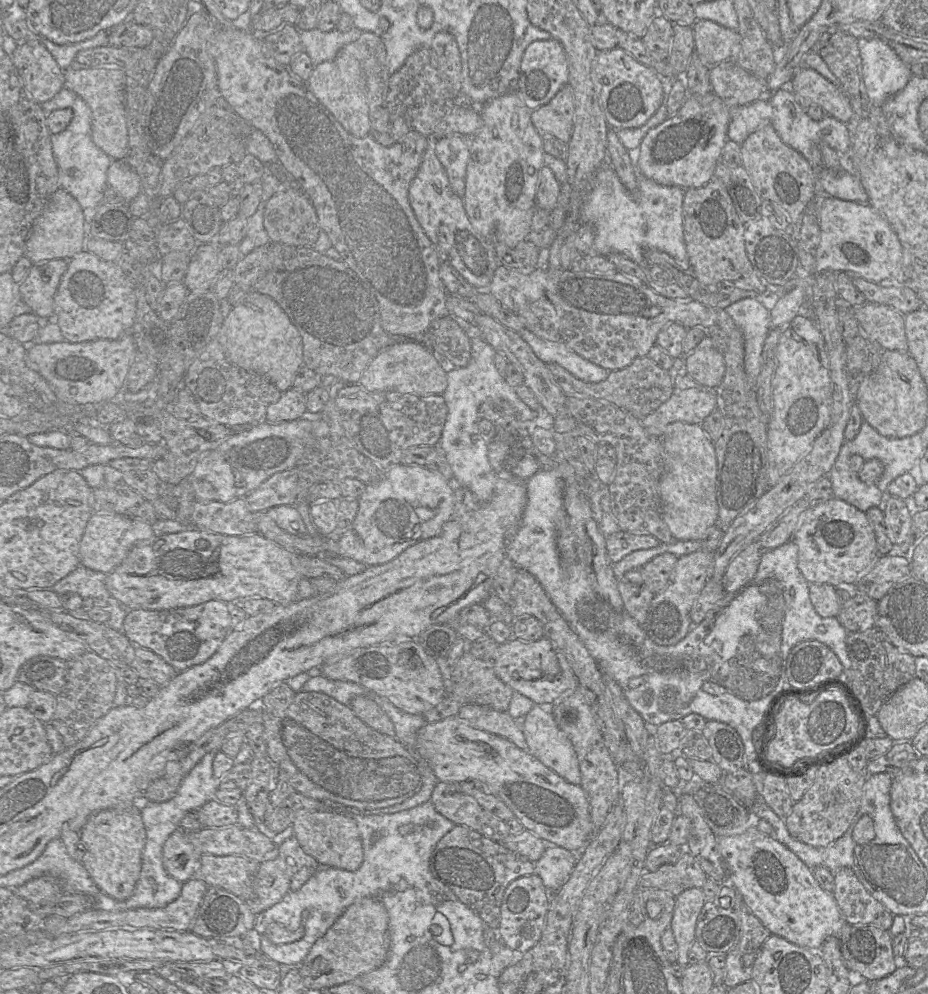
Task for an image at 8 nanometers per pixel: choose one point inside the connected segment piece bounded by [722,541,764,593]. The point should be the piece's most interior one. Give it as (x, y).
(742, 569)

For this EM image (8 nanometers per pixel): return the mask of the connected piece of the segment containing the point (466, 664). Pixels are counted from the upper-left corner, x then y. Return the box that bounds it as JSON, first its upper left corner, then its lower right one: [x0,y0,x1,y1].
[423,652,515,722]

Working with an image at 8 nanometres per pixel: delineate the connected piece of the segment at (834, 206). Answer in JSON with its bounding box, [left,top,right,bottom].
[814,196,907,283]

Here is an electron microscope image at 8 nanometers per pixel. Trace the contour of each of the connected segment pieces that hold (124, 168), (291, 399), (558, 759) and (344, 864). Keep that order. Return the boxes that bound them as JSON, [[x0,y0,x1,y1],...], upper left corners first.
[[107,160,142,203],[266,388,308,424],[522,705,581,784],[294,811,363,871]]

